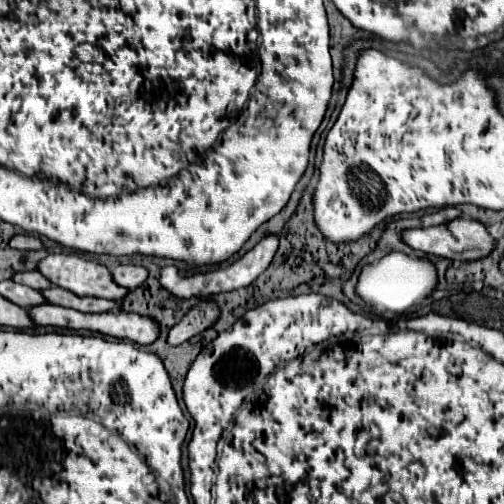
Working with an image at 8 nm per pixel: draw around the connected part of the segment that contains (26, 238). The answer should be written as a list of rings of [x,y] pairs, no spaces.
[[[14,235],[10,241],[8,241],[8,247],[12,249],[40,249],[42,243],[38,237],[34,235]]]

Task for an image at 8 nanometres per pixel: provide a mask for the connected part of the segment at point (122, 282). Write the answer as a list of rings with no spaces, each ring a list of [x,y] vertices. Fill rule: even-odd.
[[[116,265],[112,271],[112,279],[114,283],[118,283],[120,287],[126,287],[126,289],[134,289],[134,287],[140,287],[144,283],[144,279],[148,277],[148,271],[144,267],[138,267],[138,265]]]

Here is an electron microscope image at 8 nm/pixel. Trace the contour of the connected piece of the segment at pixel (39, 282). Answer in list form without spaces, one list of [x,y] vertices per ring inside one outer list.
[[[22,271],[22,273],[16,273],[16,275],[12,275],[12,281],[30,285],[32,289],[38,289],[38,291],[50,287],[50,283],[46,281],[46,277],[42,277],[38,271]]]

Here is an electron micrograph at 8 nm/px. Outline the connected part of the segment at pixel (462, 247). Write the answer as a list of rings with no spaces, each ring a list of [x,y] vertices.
[[[452,219],[442,225],[434,227],[424,227],[424,229],[404,229],[402,231],[402,241],[426,255],[438,255],[444,259],[458,259],[458,261],[474,261],[486,257],[494,249],[494,239],[488,235],[486,227],[480,221],[474,219]]]

